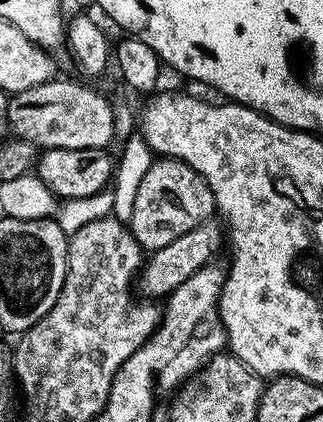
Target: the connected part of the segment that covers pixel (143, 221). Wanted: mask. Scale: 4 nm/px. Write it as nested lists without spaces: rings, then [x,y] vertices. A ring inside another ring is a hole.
[[[156,158],[142,178],[135,195],[130,223],[132,237],[139,242],[141,249],[162,248],[180,236],[186,236],[215,212],[216,203],[210,186],[190,166],[186,166],[186,162]]]

